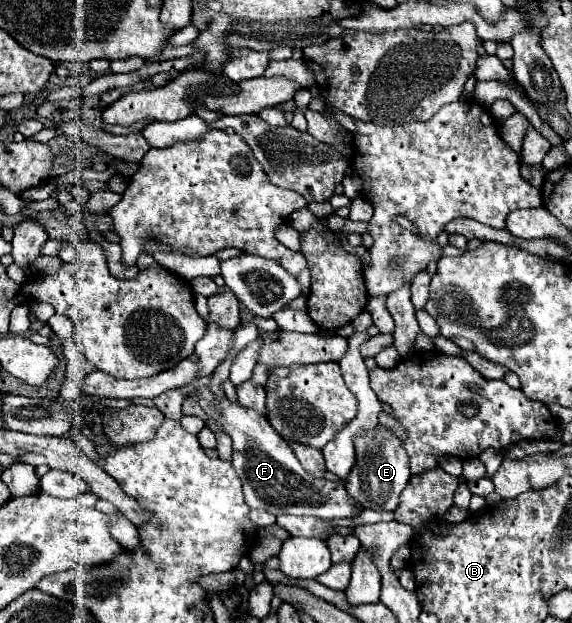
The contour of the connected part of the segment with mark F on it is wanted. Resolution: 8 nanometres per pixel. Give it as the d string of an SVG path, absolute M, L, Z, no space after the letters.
M199 388L189 396L195 396L195 394L203 410L207 410L207 414L217 418L223 430L233 438L231 464L243 482L245 502L249 508L261 508L275 516L297 514L297 516L319 516L327 520L355 518L361 512L341 480L333 482L333 480L315 478L313 474L309 474L301 466L301 462L297 460L289 444L273 430L267 418L263 418L261 414L255 414L255 410L247 410L239 404L233 404L227 398L221 402L221 412L217 412L213 408L213 398L207 392L207 388Z

